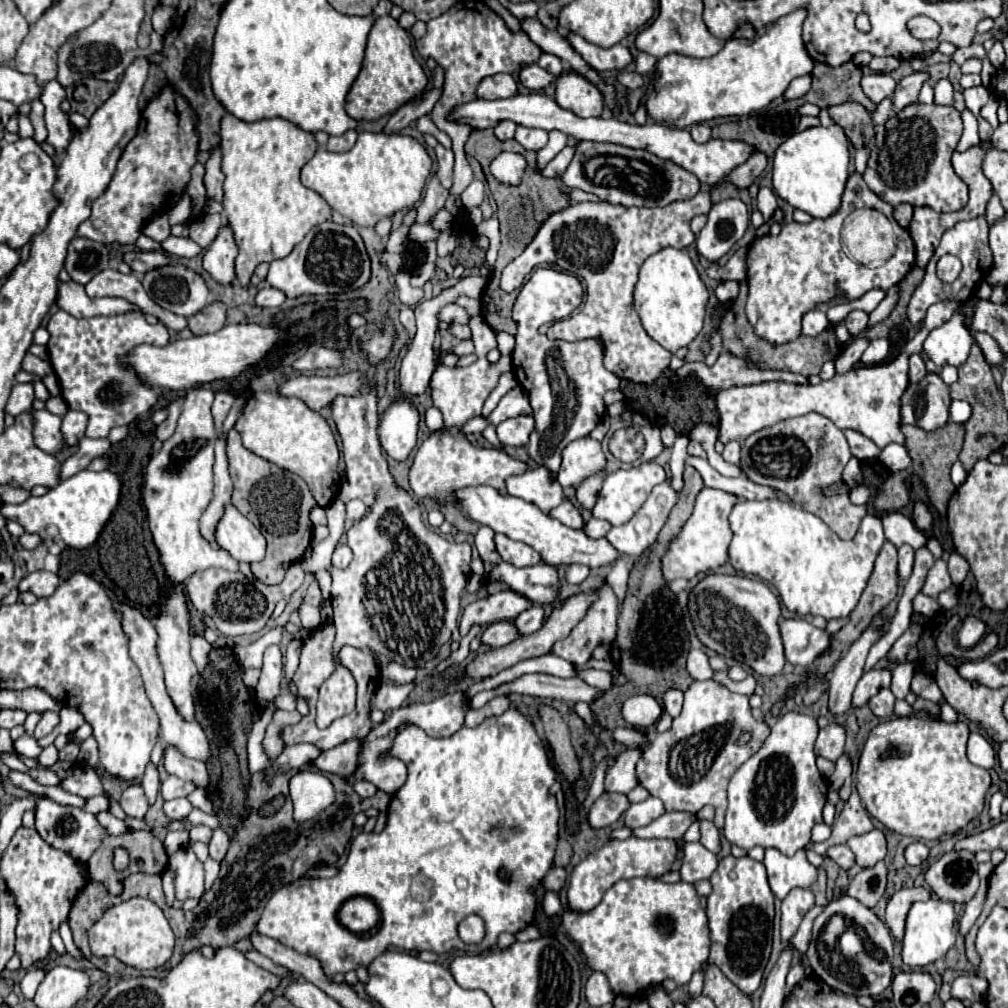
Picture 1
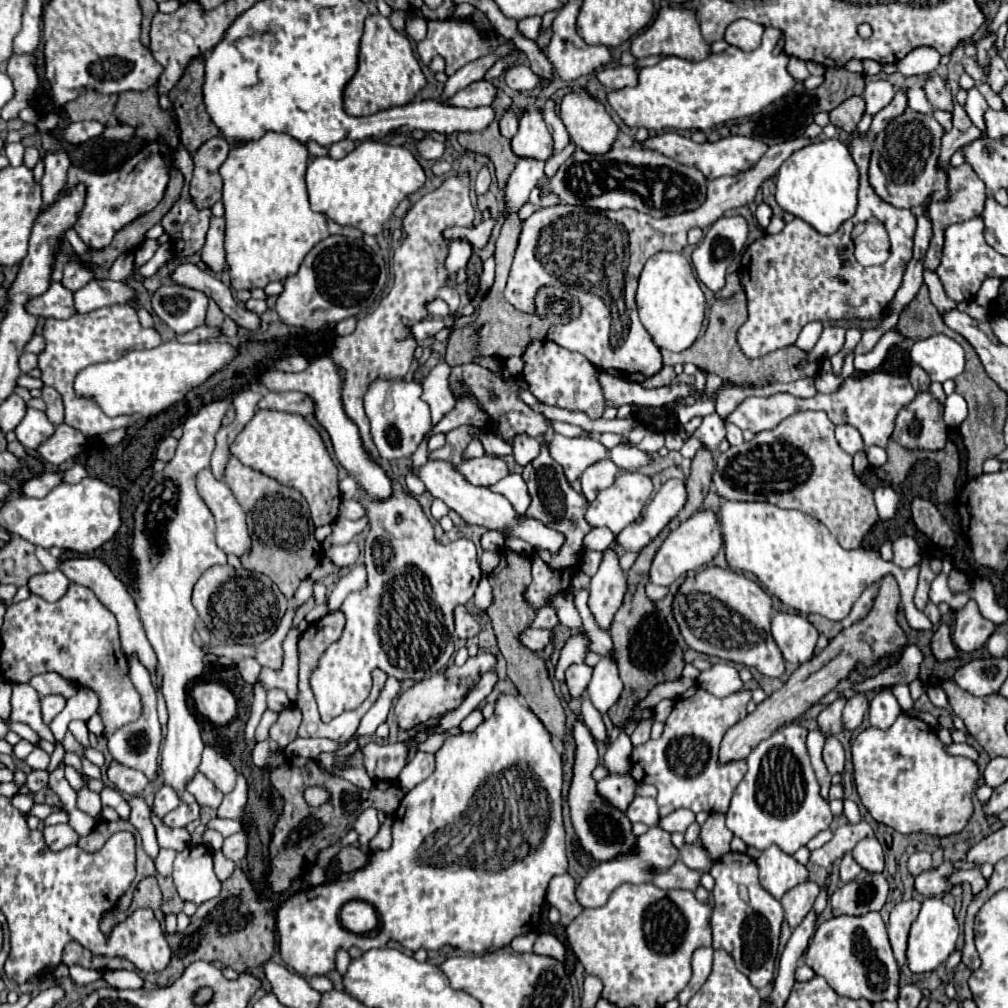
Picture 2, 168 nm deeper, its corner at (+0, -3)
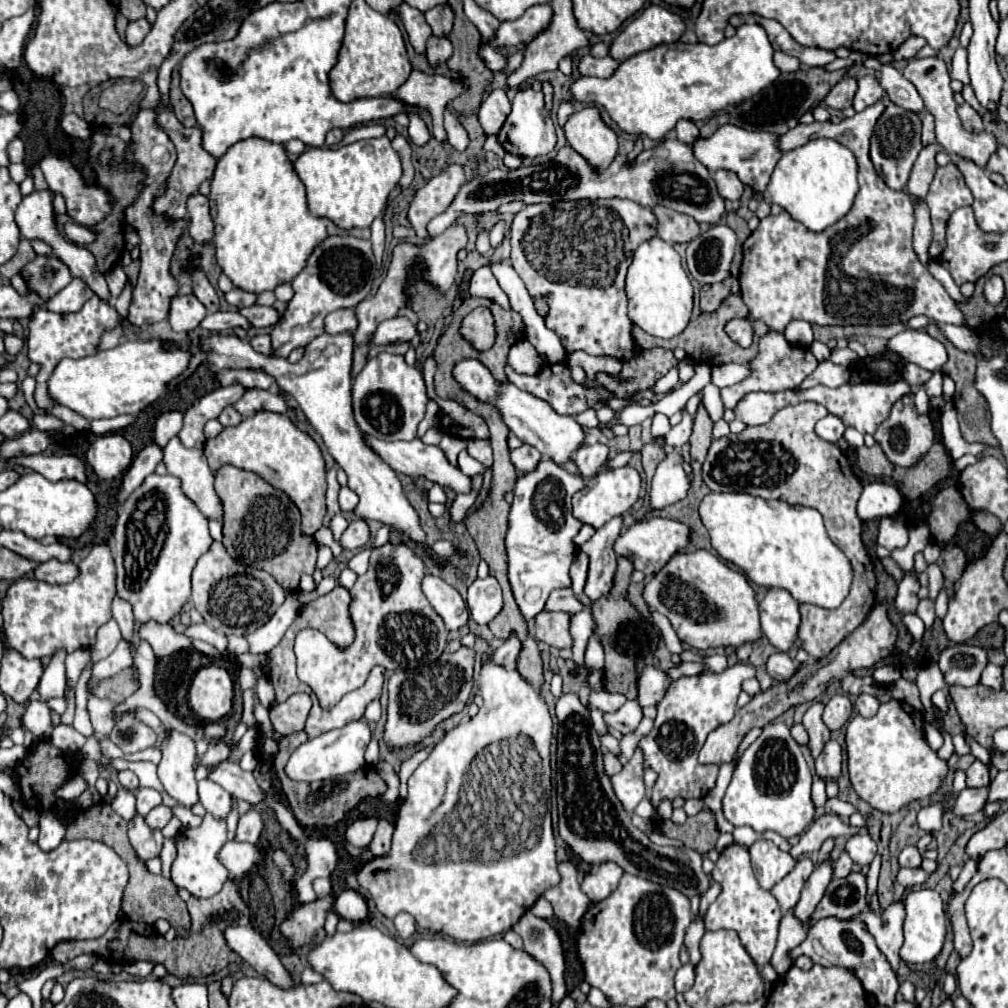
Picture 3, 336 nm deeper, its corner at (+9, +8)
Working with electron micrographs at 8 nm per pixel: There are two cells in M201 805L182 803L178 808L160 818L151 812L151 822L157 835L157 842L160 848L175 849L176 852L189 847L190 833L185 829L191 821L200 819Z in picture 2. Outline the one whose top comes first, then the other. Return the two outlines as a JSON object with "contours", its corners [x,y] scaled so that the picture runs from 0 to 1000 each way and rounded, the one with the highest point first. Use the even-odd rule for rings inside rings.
{"contours":[[[[182,796],[161,812],[162,817],[169,821],[184,821],[189,814],[198,813],[198,800],[195,796],[190,798]]],[[[150,806],[150,815],[156,828],[159,841],[174,842],[175,845],[188,840],[188,826],[184,821],[169,821],[162,817],[161,812]]]]}

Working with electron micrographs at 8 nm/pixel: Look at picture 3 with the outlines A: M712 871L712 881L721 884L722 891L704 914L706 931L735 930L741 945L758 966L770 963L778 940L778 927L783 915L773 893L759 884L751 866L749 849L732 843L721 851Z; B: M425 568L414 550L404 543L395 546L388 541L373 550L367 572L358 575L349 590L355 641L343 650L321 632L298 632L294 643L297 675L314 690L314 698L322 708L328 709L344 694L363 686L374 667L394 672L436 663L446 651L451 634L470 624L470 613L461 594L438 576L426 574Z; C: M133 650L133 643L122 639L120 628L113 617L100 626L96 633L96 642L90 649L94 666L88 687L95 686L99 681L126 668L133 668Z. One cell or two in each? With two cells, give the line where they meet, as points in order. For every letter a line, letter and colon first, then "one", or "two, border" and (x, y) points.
A: one
B: two, border (426, 575), (420, 582), (422, 593), (444, 625), (452, 632)
C: two, border (122, 639), (109, 655), (94, 663)

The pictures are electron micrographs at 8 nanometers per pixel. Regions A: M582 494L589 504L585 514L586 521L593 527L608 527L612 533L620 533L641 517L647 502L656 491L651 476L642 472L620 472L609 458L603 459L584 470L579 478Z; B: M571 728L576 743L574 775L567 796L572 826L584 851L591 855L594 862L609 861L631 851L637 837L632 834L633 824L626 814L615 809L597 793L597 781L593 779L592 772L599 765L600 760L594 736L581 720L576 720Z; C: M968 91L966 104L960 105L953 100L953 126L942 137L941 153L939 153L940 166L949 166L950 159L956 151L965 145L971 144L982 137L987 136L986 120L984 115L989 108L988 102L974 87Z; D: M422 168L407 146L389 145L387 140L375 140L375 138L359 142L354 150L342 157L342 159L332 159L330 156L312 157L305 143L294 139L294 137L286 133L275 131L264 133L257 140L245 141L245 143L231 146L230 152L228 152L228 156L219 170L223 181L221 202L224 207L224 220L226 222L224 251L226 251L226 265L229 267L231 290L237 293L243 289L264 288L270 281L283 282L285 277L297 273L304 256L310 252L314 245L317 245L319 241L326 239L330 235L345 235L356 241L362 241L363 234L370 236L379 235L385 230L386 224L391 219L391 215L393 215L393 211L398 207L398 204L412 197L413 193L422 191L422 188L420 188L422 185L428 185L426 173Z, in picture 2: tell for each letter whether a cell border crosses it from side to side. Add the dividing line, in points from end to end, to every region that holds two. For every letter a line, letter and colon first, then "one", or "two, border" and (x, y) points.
A: two, border (620, 472), (608, 486), (604, 487), (589, 502)
B: one
C: two, border (963, 106), (967, 117), (980, 131), (981, 135)
D: two, border (312, 157), (304, 175), (310, 207), (323, 212), (341, 225), (354, 226), (362, 234)

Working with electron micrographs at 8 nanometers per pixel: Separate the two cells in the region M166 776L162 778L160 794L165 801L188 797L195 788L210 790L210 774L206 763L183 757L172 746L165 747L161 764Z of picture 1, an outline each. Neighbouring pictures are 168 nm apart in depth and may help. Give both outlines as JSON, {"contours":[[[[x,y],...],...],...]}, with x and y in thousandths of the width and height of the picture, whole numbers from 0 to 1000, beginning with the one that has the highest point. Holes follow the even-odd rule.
{"contours":[[[[171,740],[164,741],[160,760],[162,766],[163,760],[165,760],[165,767],[163,767],[165,770],[176,771],[182,775],[189,776],[191,779],[194,779],[195,782],[205,785],[208,784],[208,768],[204,763],[204,757],[182,751],[182,749]]],[[[163,770],[158,786],[164,795],[169,795],[174,792],[187,791],[193,782],[195,782],[194,779],[189,776],[172,770]]]]}

